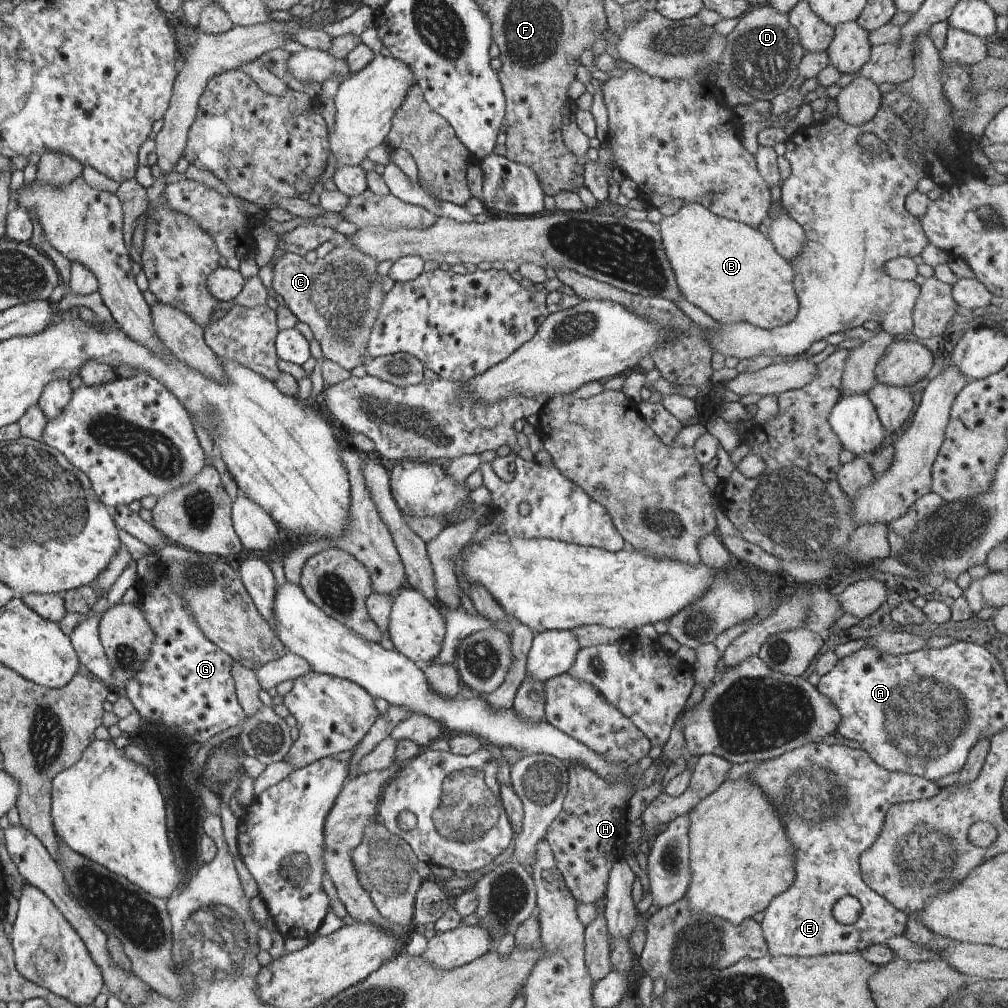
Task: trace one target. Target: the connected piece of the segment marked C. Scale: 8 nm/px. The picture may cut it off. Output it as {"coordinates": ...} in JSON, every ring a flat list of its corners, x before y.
{"coordinates":[[348,239,344,240,343,244,336,246,334,251,328,254,324,259,318,259,317,262,314,263,312,263,312,260,306,260,304,256,300,256,299,254,284,253,282,258,273,266,273,281,271,287,282,296,286,303,285,306,294,313,294,316,312,329,314,338,320,343,323,356,325,356,326,359,330,359,332,362,339,364,347,371,353,368,360,368,360,364,368,364,372,360,368,354,368,341,371,339,372,331,375,331,376,321,379,319,383,300,387,299,389,293,384,292,384,276,380,276,380,260,376,260,370,255,365,255,364,252,356,248,356,245]]}

